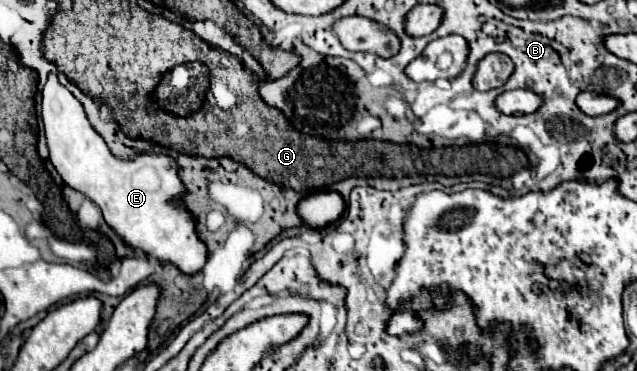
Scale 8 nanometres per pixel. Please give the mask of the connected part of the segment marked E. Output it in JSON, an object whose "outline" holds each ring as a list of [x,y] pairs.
{"outline":[[[56,73],[48,75],[42,89],[42,121],[50,161],[64,183],[88,195],[102,209],[106,223],[130,247],[138,247],[164,263],[174,263],[188,275],[204,267],[206,243],[198,237],[194,213],[184,205],[188,191],[178,177],[176,159],[166,153],[138,153],[134,159],[114,157],[90,125],[82,103],[58,81]]]}

